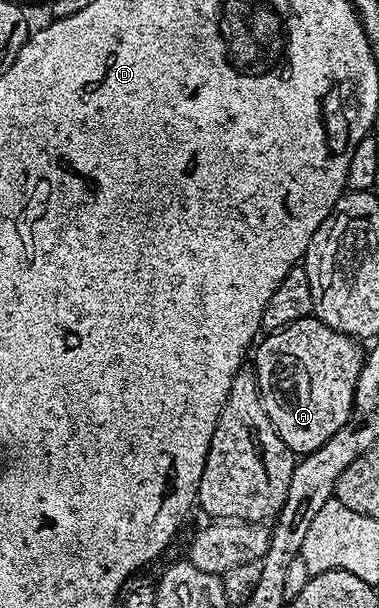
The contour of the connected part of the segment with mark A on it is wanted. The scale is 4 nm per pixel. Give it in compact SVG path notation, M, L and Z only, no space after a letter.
M316 316L266 333L256 343L257 355L253 362L251 358L251 366L257 372L261 403L275 432L294 455L315 452L347 424L363 361L362 347L357 346L358 339L335 332Z

